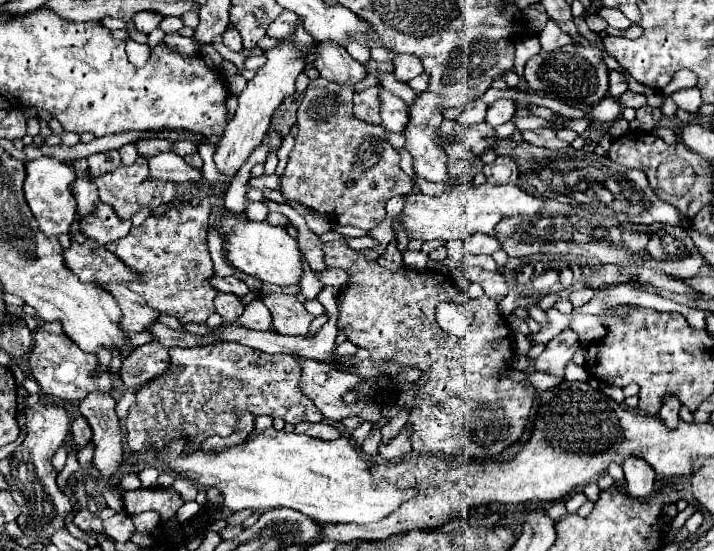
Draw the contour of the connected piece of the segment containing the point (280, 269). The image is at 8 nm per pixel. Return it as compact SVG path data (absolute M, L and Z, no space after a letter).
M224 213L218 217L216 227L224 235L224 253L226 261L234 265L234 269L258 277L264 283L274 283L280 287L288 287L300 281L304 271L304 259L298 249L298 241L288 235L284 227L272 227L268 223L256 223L242 215Z

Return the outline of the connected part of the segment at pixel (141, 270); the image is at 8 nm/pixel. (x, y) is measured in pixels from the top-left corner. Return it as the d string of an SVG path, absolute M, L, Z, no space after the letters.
M209 196L196 207L182 201L160 217L150 215L144 227L132 227L126 237L106 247L134 269L134 275L140 275L142 281L132 281L132 291L140 293L152 309L172 315L180 323L204 323L216 311L214 297L220 291L210 285L214 269L206 239L212 207Z

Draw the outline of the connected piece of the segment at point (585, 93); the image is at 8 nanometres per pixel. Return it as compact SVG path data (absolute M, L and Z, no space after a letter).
M566 45L562 51L540 51L526 61L524 77L530 89L556 97L570 107L596 105L608 95L608 67L596 47Z

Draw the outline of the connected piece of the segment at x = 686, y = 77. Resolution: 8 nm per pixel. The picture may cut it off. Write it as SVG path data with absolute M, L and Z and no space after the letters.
M683 69L674 75L672 81L664 89L662 89L662 93L667 97L680 89L695 87L696 84L696 74L689 70Z

